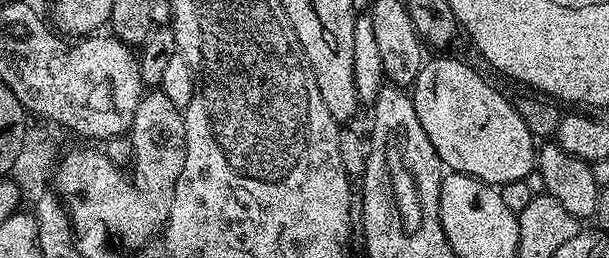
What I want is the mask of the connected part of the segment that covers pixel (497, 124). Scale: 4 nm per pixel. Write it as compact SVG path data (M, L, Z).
M428 58L417 73L409 91L413 105L417 109L417 121L425 129L425 137L433 145L437 157L448 172L468 175L480 179L482 183L502 185L509 181L521 181L536 170L537 140L525 129L521 113L517 113L514 102L506 99L491 83L486 83L473 68L459 59Z

